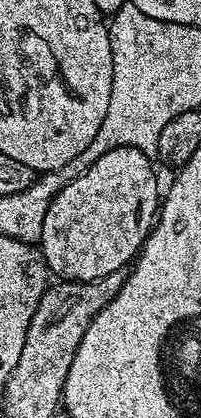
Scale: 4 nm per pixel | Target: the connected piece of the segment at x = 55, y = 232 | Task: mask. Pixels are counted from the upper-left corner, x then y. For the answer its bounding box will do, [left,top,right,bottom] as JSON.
[40,147,160,283]

